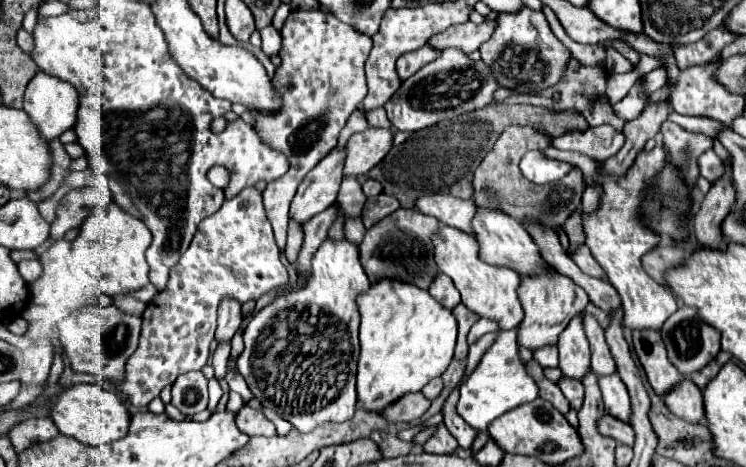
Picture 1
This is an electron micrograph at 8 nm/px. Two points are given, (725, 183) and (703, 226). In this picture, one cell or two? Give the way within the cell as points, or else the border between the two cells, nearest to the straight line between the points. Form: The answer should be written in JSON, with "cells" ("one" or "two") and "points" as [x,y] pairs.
{"cells":"one","points":[[718,188]]}

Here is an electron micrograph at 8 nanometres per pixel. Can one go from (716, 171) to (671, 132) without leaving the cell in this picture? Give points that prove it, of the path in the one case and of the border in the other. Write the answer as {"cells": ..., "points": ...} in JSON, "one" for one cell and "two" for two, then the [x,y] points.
{"cells":"two","points":[[700,174],[698,166],[699,157],[705,151],[712,149]]}

